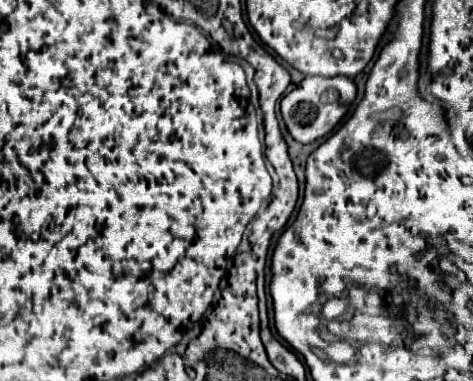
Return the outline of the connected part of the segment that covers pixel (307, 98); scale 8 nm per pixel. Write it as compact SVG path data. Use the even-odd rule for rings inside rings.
M337 75L333 79L323 79L323 77L305 77L301 81L301 85L297 85L291 93L287 93L283 99L281 99L281 115L283 115L283 121L287 125L287 131L289 135L299 141L299 143L313 143L315 139L327 135L329 131L333 131L333 127L343 119L343 115L347 113L349 105L353 103L355 99L355 83L343 75ZM327 89L337 89L339 93L339 99L333 101L333 103L323 103L321 101L321 95L327 91Z

